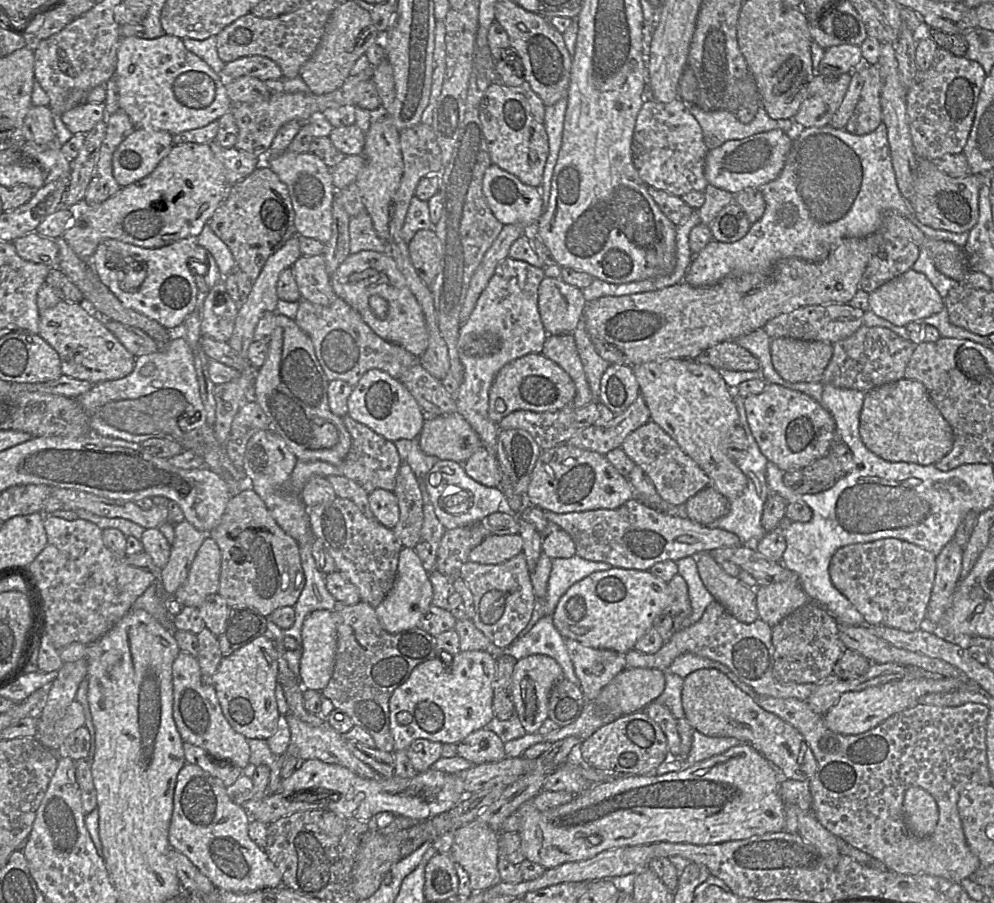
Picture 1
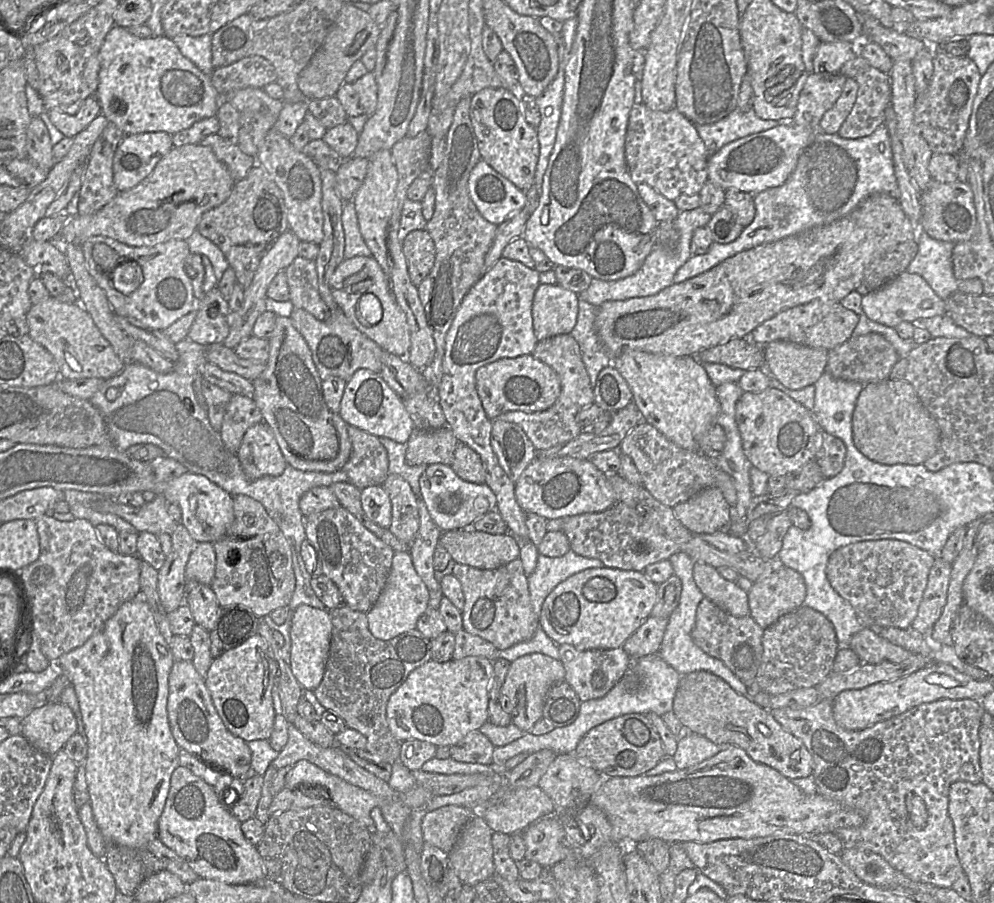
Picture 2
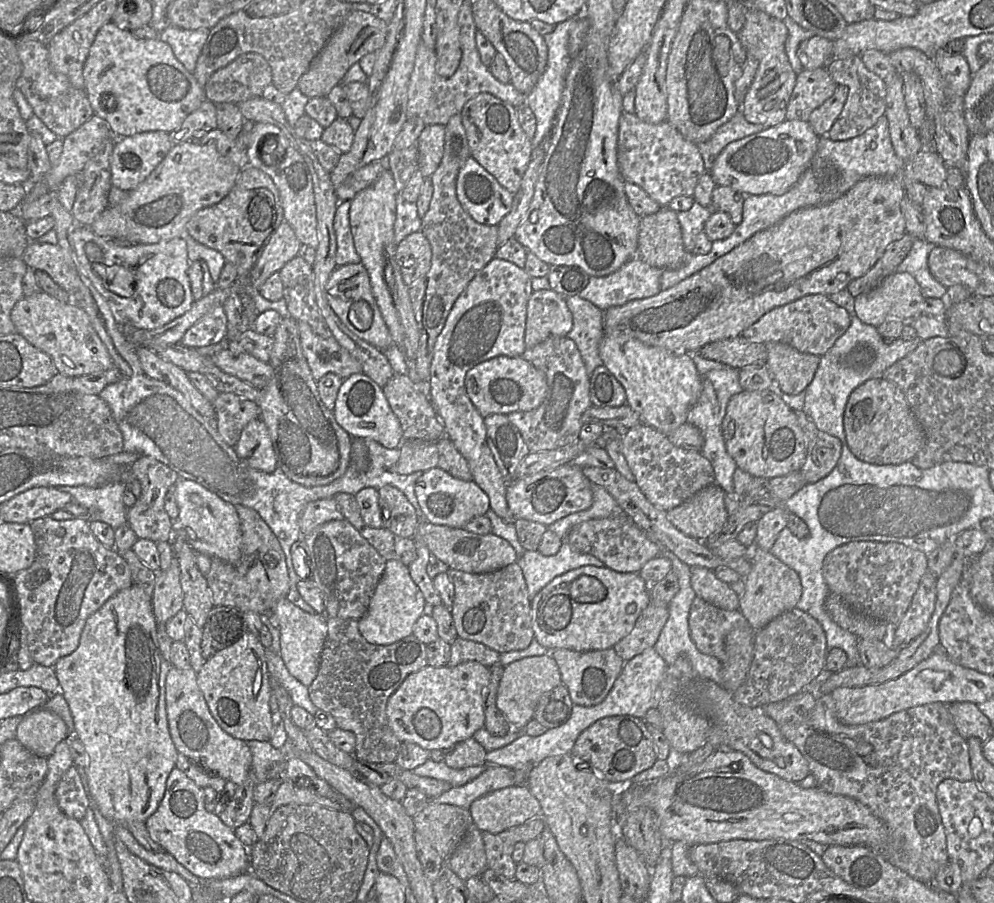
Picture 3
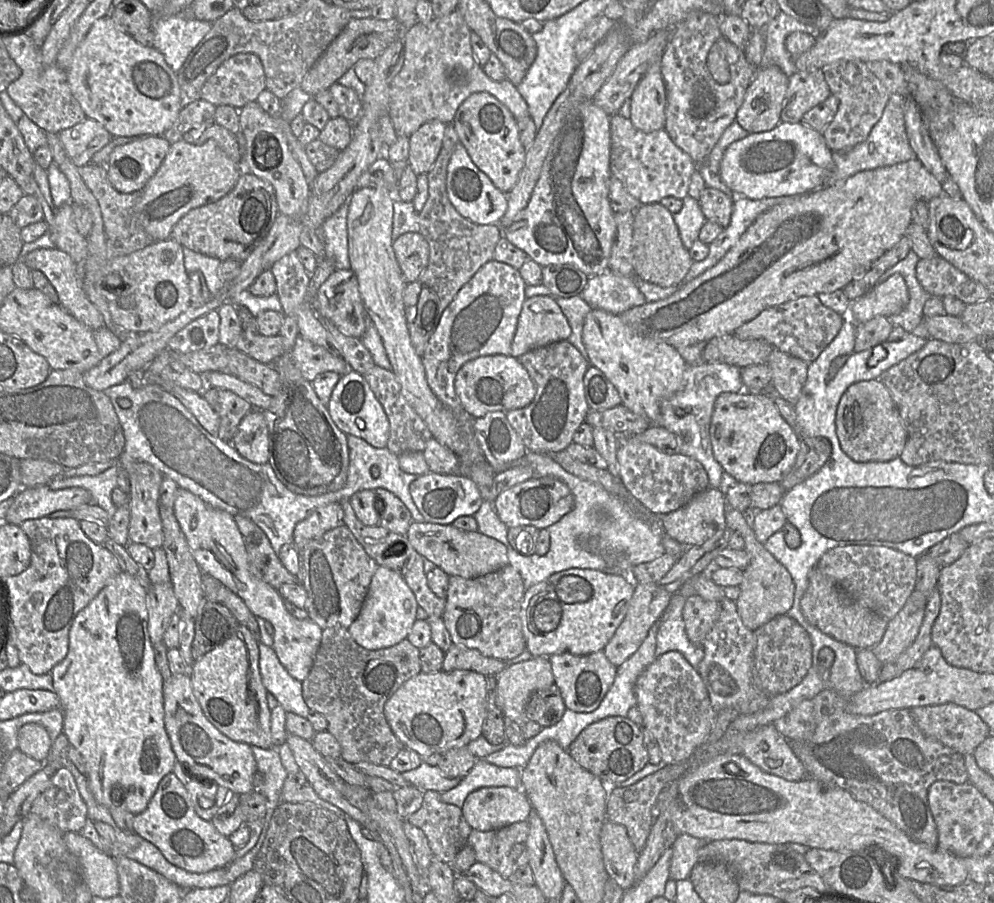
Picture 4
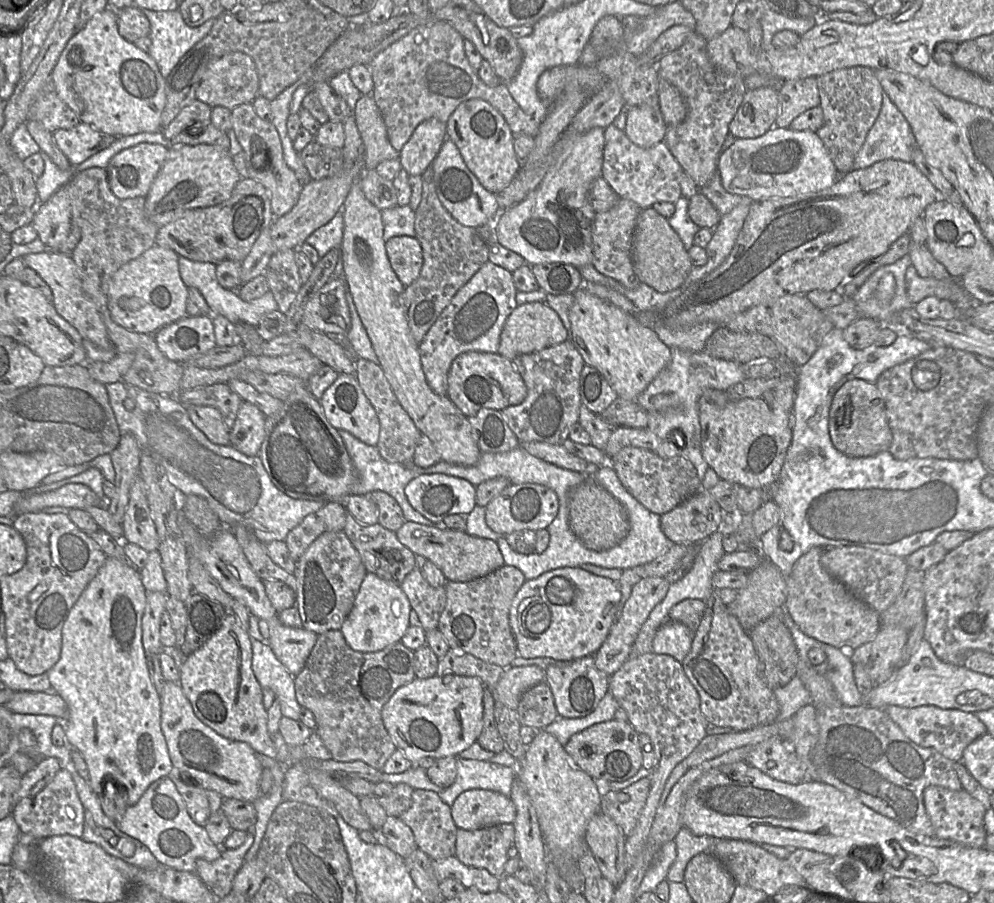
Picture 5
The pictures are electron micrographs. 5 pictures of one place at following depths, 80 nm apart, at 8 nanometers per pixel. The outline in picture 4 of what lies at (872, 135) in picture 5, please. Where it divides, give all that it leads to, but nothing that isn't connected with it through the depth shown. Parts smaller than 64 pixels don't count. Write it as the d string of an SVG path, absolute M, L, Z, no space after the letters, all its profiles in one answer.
M900 96L889 98L881 118L863 142L846 151L832 152L833 166L825 185L838 183L860 171L891 166L915 158L906 132L903 99Z

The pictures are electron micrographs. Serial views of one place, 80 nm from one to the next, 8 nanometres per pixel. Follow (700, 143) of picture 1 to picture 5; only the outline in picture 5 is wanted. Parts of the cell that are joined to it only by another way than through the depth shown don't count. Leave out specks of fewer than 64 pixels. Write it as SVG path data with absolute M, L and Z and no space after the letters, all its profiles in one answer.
M613 123L604 128L604 139L601 177L621 198L632 200L643 209L658 201L675 203L682 196L679 175L683 169L664 141L642 148Z

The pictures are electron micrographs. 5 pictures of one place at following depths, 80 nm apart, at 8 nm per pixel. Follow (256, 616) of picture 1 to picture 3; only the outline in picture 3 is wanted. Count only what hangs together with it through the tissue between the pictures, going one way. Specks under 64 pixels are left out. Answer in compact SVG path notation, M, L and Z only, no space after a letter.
M214 606L201 629L201 653L206 660L236 643L249 631L244 611L229 606Z

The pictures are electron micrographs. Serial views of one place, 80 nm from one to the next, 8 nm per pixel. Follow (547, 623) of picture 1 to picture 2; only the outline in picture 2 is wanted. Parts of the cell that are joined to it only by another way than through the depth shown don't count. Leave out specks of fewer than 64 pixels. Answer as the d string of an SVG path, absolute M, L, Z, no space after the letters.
M541 627L536 629L529 640L517 643L504 650L498 650L498 658L504 658L512 662L519 657L532 653L545 654L560 660L559 645L548 637Z

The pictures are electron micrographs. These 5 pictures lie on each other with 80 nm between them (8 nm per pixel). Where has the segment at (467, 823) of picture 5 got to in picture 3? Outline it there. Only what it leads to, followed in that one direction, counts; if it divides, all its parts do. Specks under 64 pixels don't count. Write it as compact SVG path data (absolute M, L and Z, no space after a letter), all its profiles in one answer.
M526 784L487 793L474 800L469 811L473 825L490 833L499 833L541 817L541 805Z

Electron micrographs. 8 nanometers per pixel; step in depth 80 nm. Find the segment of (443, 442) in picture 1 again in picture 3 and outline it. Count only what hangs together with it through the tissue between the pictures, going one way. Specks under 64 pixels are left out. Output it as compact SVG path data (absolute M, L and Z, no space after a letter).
M406 441L400 445L400 457L396 472L411 474L425 472L438 466L439 452L436 442Z

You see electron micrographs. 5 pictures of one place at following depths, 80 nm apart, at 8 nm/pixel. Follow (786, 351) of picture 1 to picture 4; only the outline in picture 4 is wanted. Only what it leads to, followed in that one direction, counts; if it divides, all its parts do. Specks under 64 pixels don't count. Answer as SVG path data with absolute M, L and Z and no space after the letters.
M774 348L766 364L771 371L772 393L794 403L806 381L809 363Z

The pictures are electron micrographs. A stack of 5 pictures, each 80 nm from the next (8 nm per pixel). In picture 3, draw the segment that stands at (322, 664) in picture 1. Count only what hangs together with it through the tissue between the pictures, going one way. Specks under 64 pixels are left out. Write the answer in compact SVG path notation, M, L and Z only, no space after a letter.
M286 598L279 600L272 610L280 630L280 653L289 673L306 687L310 686L319 670L320 655L327 637L327 618L323 614L307 613Z

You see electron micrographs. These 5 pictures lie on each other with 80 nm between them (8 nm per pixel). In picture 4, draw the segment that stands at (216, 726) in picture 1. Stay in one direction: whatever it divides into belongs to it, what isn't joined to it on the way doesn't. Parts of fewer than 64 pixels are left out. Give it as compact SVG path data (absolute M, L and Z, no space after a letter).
M188 673L171 675L163 681L164 726L176 761L196 778L225 787L233 794L242 795L254 790L257 766L251 746L236 742L222 734L205 717L197 701Z

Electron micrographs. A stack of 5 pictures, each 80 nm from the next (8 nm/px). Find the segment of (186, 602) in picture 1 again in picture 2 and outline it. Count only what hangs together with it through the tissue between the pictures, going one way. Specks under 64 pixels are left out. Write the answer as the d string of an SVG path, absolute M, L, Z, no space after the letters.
M211 542L196 543L186 567L186 581L211 585L215 575L216 554Z

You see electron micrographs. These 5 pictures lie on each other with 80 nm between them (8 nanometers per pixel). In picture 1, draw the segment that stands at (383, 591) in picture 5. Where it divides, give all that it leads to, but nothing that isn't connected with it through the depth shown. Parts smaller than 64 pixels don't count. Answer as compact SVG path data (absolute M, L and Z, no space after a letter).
M402 548L399 554L397 576L393 588L375 607L382 627L389 633L398 633L418 626L423 613L432 605L432 583L429 573L414 548Z

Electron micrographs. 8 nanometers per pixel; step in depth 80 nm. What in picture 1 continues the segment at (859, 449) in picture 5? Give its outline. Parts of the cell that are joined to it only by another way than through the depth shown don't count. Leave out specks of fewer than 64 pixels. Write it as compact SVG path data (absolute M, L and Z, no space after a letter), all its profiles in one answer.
M900 379L865 393L859 416L859 435L872 453L889 462L934 465L947 455L954 442L953 431L929 397L925 386L916 380Z

